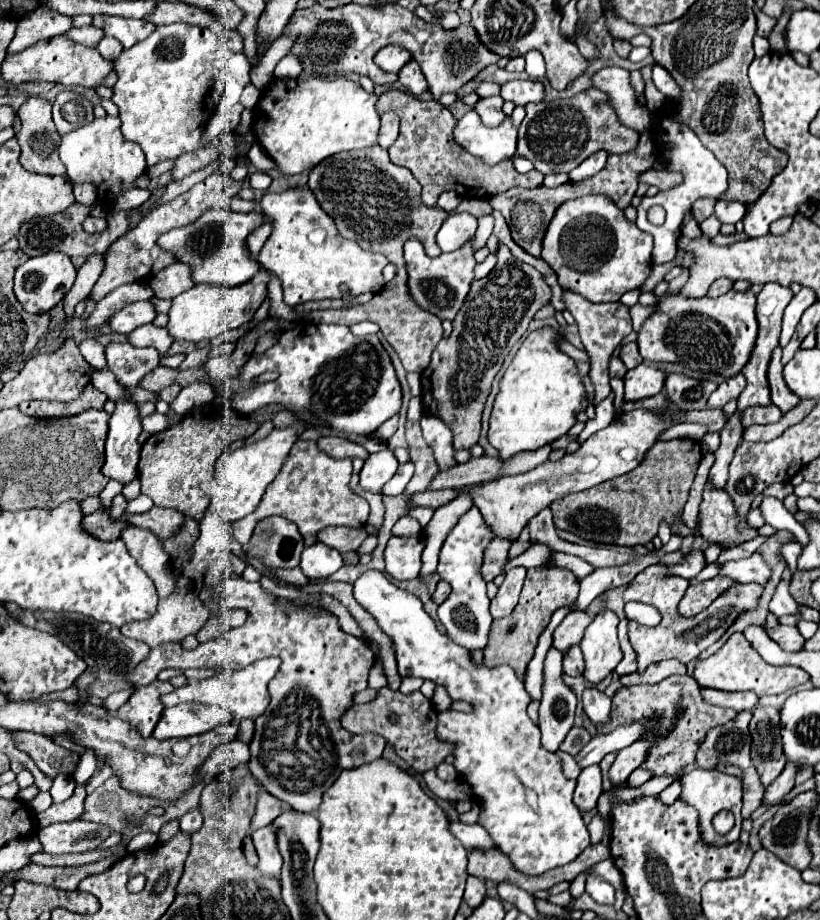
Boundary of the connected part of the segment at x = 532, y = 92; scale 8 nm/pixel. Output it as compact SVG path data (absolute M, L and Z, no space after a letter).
M510 80L500 86L500 96L514 104L542 102L544 86L536 80Z

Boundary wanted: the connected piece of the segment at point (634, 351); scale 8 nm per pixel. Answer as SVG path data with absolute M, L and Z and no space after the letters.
M624 344L622 346L622 350L620 350L620 358L622 358L622 362L624 362L624 366L630 370L630 368L636 368L638 364L642 364L642 358L640 358L640 354L638 354L638 346L636 344Z

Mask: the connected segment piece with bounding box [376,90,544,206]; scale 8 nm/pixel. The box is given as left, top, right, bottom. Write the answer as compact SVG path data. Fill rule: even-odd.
M388 90L378 98L376 110L378 114L382 114L382 110L392 110L400 116L400 134L396 142L388 148L390 162L412 170L412 174L422 186L422 200L428 206L436 206L438 196L448 190L454 190L462 198L490 198L514 186L536 188L542 184L544 176L538 170L532 170L528 174L518 174L512 166L512 160L504 160L496 166L486 166L472 154L466 154L452 140L456 118L450 114L448 108L444 108L436 100L422 102L412 94L400 90Z

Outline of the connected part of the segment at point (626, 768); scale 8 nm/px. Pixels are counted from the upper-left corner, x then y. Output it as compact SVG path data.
M638 740L632 746L620 750L618 756L616 756L616 762L610 768L610 780L612 780L612 784L624 784L628 780L628 776L638 766L642 766L642 762L646 760L652 744L654 744L654 740Z

